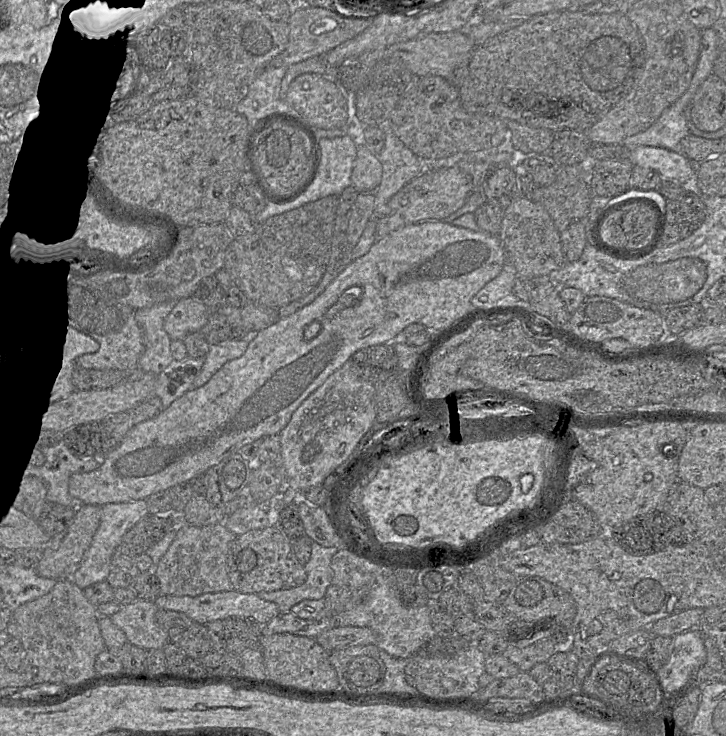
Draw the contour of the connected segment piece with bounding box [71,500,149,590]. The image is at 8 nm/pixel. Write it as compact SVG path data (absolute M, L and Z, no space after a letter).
M145 500L126 503L107 504L100 510L100 524L95 532L89 548L87 549L78 569L71 575L71 581L79 589L105 581L110 573L110 561L117 545L124 534L148 514Z

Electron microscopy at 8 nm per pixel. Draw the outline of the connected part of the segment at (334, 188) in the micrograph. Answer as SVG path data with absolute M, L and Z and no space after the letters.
M349 136L319 138L319 146L321 151L321 160L312 184L294 201L284 204L267 202L265 208L261 212L257 215L252 215L256 218L258 223L262 224L272 216L297 209L307 203L314 202L321 198L327 196L339 196L343 190L351 186L351 174L357 157L357 146L353 139Z

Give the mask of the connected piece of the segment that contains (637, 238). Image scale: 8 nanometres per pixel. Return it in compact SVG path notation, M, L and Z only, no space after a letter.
M651 200L635 202L610 214L598 226L598 242L615 251L628 251L647 245L656 225L654 204Z

